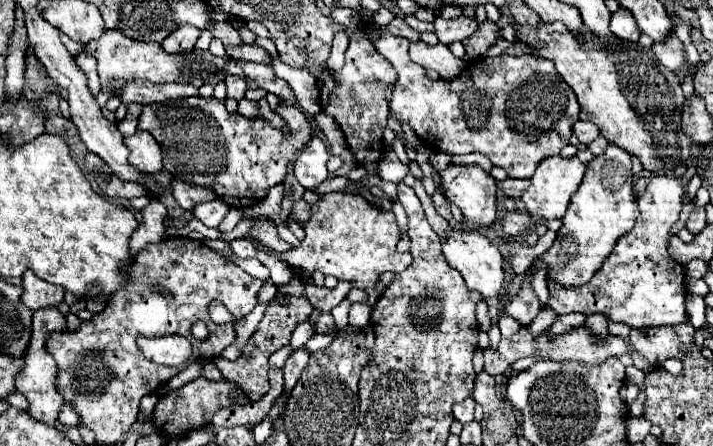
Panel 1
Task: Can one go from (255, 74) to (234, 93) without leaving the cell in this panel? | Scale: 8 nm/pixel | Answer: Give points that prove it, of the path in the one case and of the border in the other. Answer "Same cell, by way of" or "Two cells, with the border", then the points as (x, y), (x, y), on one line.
Two cells, with the border (226, 74), (242, 77), (247, 82), (248, 88)

